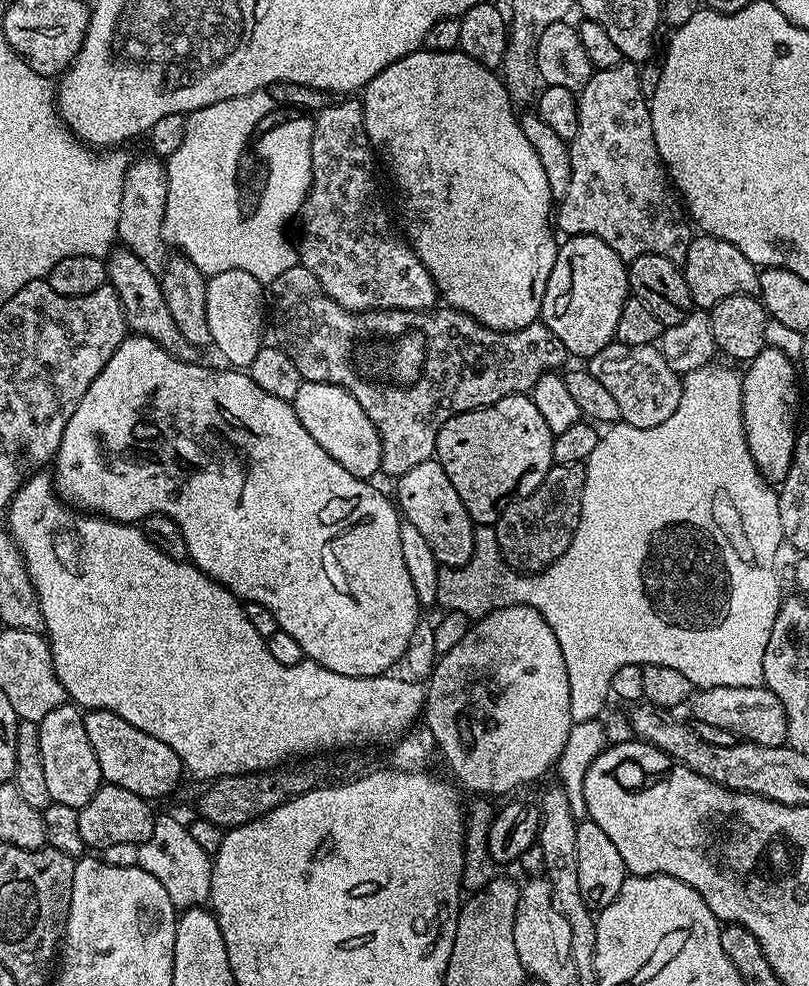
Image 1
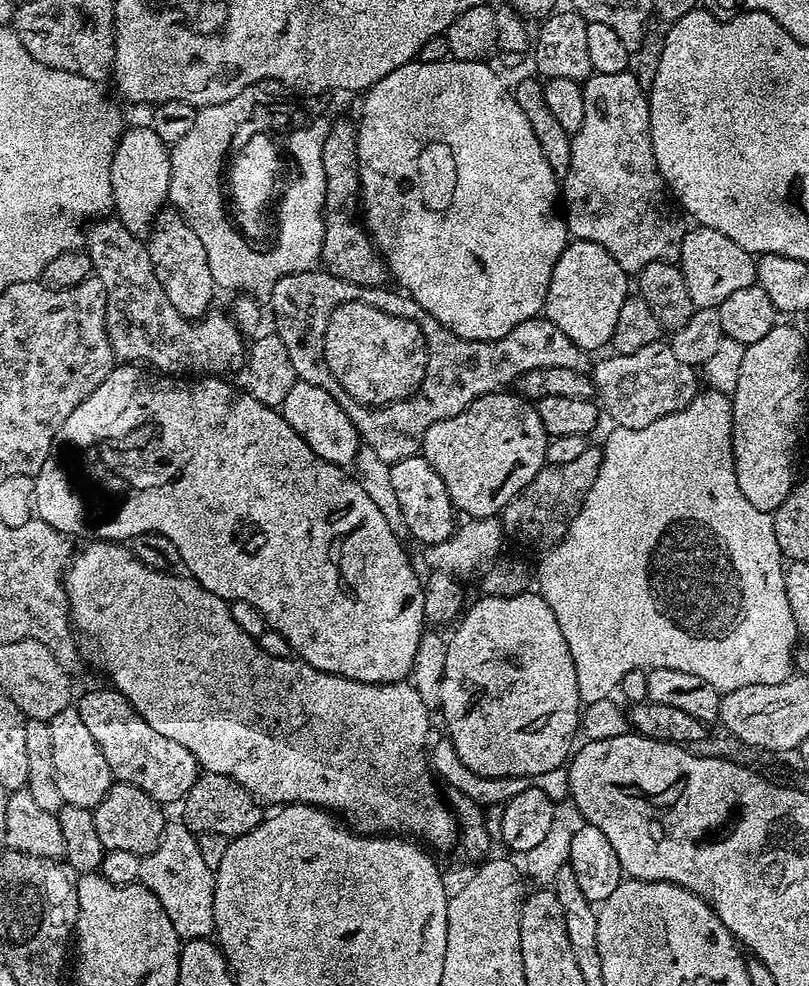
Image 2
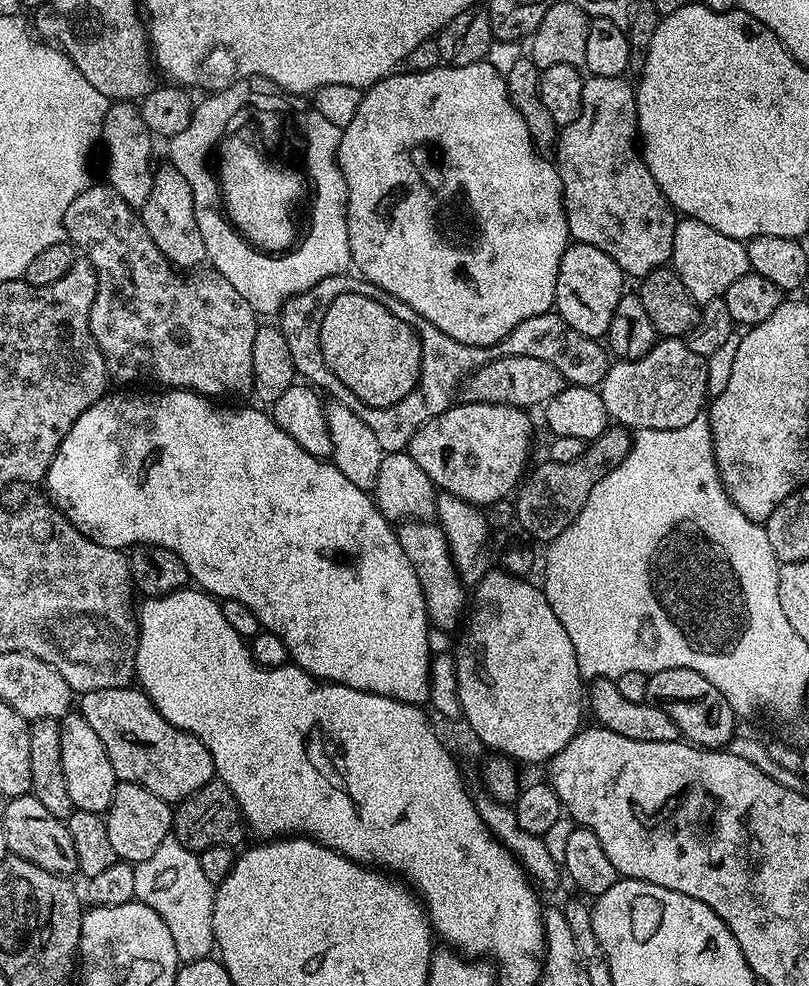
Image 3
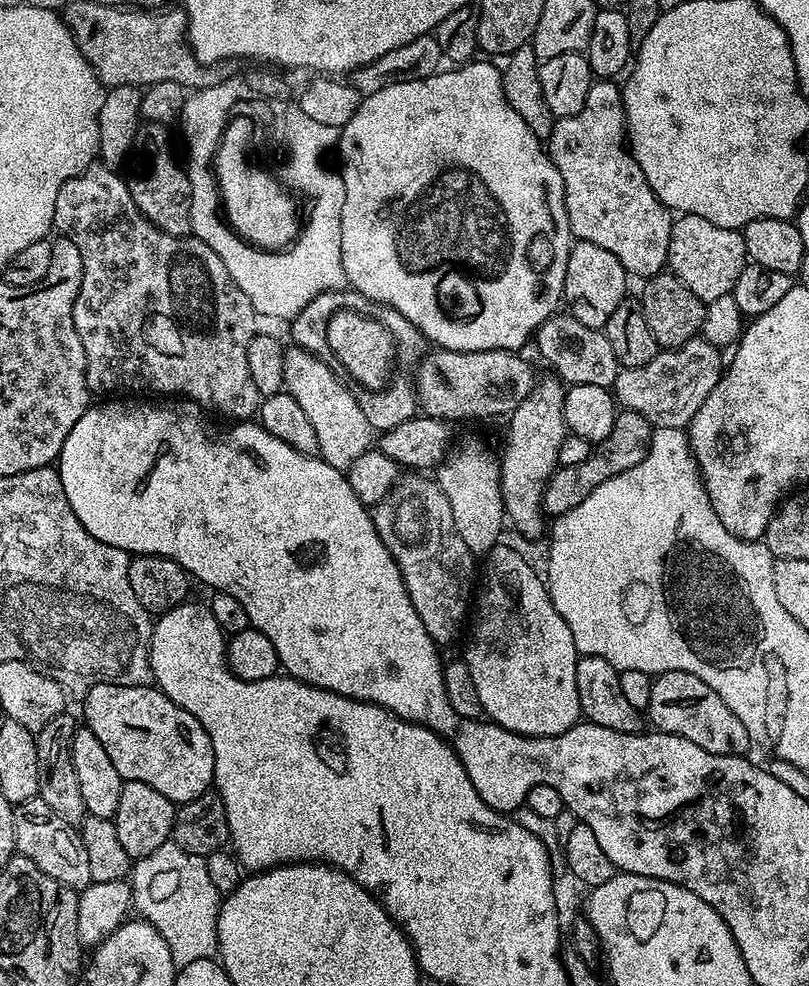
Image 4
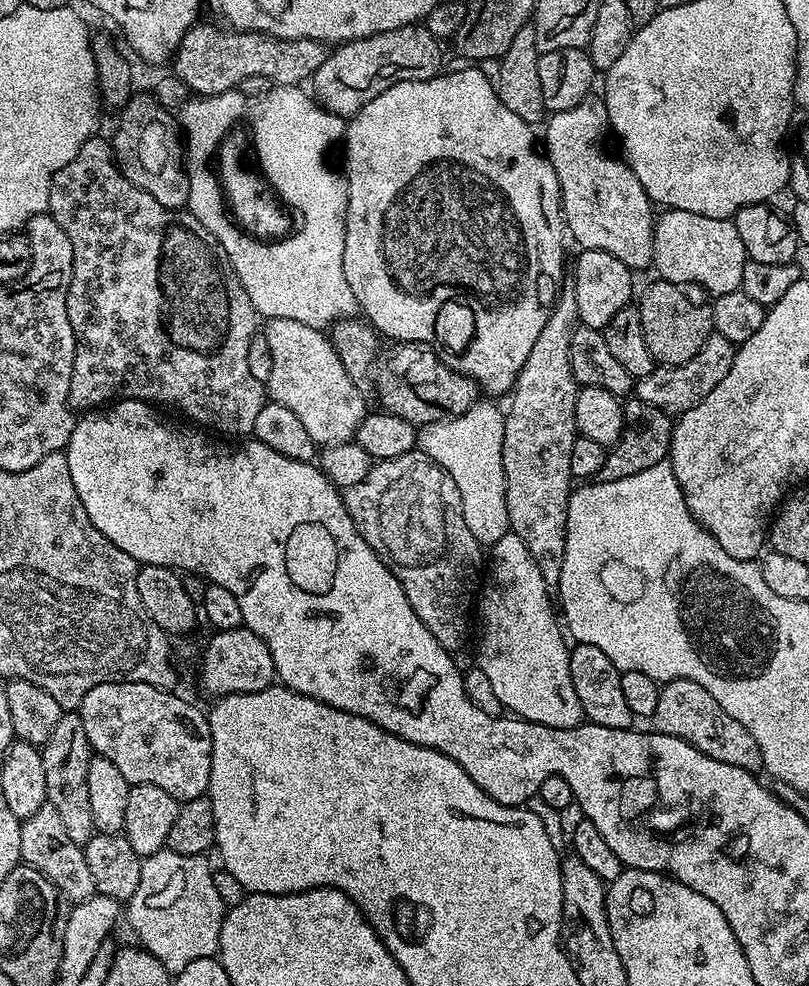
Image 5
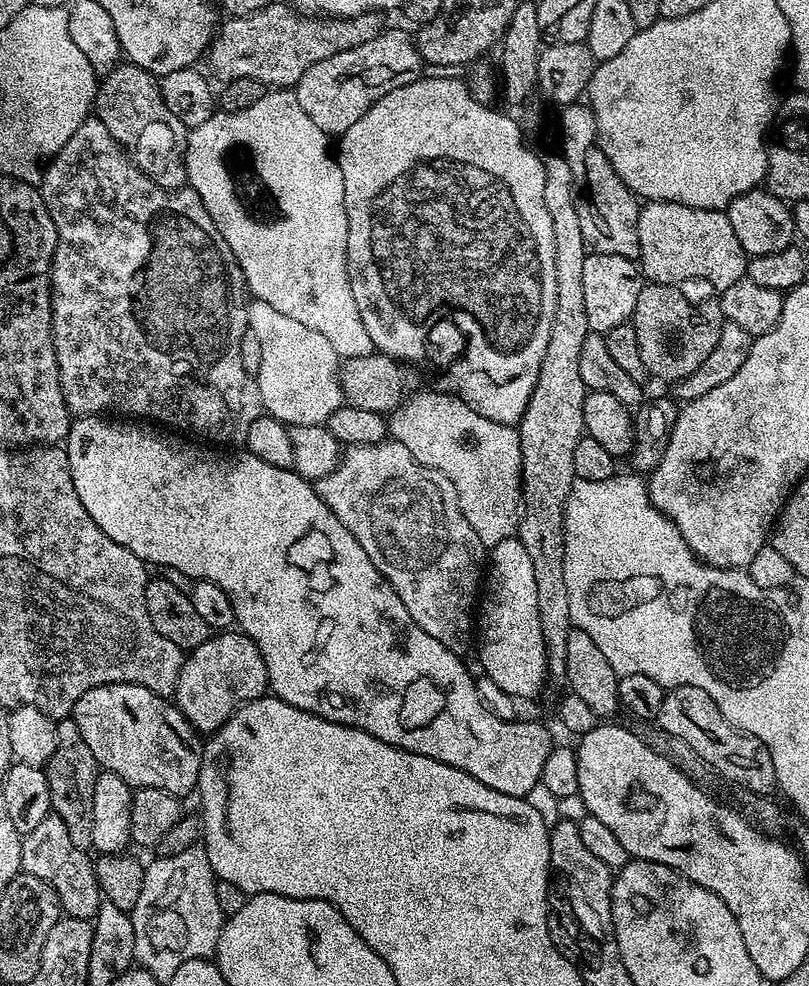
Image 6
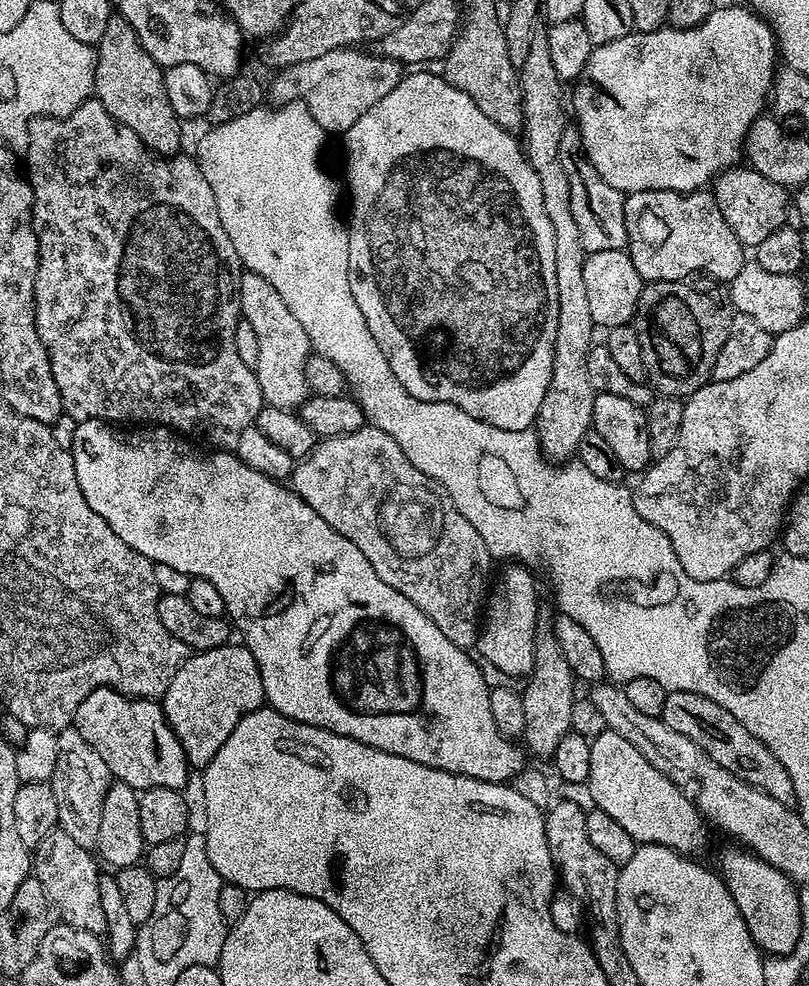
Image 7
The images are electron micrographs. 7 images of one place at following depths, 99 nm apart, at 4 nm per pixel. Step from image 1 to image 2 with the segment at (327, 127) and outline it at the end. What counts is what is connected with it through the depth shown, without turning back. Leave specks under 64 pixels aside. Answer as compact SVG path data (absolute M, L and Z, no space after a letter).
M332 120L326 142L322 146L322 166L326 170L326 202L324 203L324 237L322 264L334 276L352 284L374 288L385 283L390 273L375 242L364 227L358 205L362 200L360 170L356 157L357 125L348 120Z

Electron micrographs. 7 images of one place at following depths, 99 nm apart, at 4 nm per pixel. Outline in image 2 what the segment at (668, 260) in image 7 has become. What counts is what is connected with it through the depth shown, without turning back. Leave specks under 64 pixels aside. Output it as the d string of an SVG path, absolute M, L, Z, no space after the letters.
M699 226L687 229L682 238L682 250L678 267L682 278L686 278L686 290L690 290L693 309L719 308L730 294L756 283L756 261L753 253L742 250L738 242L730 242L726 234Z

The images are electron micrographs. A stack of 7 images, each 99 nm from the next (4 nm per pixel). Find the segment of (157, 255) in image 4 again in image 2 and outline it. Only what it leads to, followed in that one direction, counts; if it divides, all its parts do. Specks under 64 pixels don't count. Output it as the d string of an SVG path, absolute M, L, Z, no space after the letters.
M115 218L97 219L87 228L86 251L94 275L106 286L106 334L117 361L147 366L177 378L220 378L245 363L245 333L227 311L209 310L199 320L188 320L174 310L154 274L148 245L141 237L130 234Z

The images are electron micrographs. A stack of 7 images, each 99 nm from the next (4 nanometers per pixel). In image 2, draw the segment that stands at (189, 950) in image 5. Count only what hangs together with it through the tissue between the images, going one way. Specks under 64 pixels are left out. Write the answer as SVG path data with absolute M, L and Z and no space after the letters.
M182 822L165 823L162 842L158 850L143 857L140 862L139 883L149 888L162 902L166 918L174 922L174 930L181 941L202 940L214 932L214 870L206 866L202 853L198 850L197 833L192 832Z

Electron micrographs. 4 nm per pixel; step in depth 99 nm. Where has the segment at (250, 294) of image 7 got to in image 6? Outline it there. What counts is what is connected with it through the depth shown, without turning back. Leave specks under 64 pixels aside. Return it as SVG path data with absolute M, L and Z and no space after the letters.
M253 299L248 306L248 330L258 338L262 349L262 366L258 366L256 385L262 398L262 406L267 415L278 418L289 427L294 425L327 425L328 420L345 403L344 391L338 379L342 367L342 358L326 342L318 330L310 330L310 326L302 326L295 318L286 318L279 310L274 310L267 302Z

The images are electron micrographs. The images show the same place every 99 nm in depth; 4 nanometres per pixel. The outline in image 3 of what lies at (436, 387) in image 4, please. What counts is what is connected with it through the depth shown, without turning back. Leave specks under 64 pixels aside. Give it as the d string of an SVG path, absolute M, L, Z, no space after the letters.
M496 356L472 373L463 385L462 396L464 392L463 399L474 404L508 404L511 408L533 410L548 404L554 394L562 394L565 386L564 376L558 374L557 368L550 366L550 362L542 362L542 358Z

